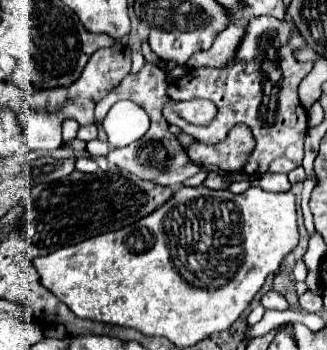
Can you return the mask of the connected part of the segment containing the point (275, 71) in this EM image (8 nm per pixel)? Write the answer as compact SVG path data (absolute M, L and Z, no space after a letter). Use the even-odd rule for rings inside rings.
M253 17L245 29L245 35L235 53L239 57L231 59L225 67L195 67L185 73L179 83L211 83L211 87L225 87L225 105L219 105L219 113L213 123L199 127L187 121L181 121L169 107L163 109L163 117L171 125L179 125L185 133L201 143L219 143L225 139L229 129L237 123L245 123L257 141L255 151L251 153L245 173L263 175L267 167L277 157L287 157L297 165L303 161L303 139L307 135L307 113L299 103L297 87L301 79L311 71L311 63L299 63L295 51L303 49L307 43L293 21L281 21L275 17ZM271 91L277 93L277 99L271 99Z

